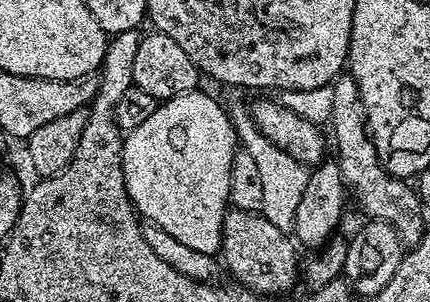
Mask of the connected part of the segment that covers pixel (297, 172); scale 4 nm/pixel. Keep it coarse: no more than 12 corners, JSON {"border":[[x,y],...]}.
{"border":[[244,107],[231,108],[243,150],[262,172],[263,216],[292,231],[308,184],[294,161],[256,128]]}

